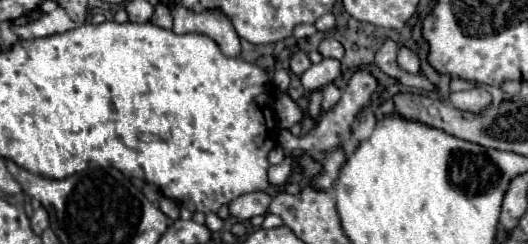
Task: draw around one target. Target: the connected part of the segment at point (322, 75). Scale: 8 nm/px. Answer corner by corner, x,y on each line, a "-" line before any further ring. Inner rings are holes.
324,58
320,64
312,64
304,74
302,74
302,86
304,90
314,90
314,88
324,88
326,84
334,82
340,76
340,62
334,58

